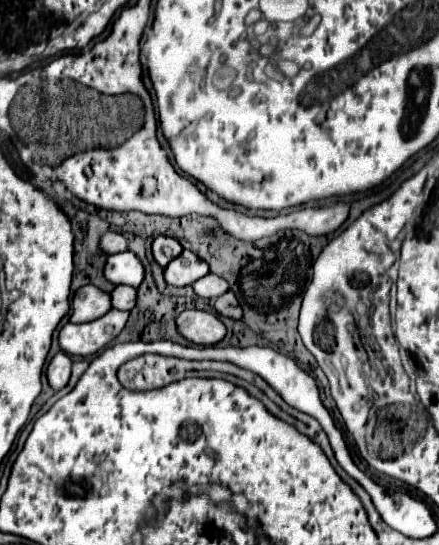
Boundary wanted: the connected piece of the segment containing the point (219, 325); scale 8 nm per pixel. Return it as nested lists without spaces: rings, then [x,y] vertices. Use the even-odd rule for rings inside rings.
[[[182,311],[176,319],[178,331],[192,341],[194,345],[216,345],[224,339],[226,335],[226,325],[218,319],[218,315],[208,313],[208,311]]]

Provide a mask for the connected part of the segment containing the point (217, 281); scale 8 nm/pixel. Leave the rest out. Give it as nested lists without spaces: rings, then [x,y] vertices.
[[[208,273],[206,277],[198,279],[194,285],[194,291],[198,297],[204,297],[204,299],[218,299],[220,295],[224,295],[228,291],[228,281],[214,275],[214,273]]]

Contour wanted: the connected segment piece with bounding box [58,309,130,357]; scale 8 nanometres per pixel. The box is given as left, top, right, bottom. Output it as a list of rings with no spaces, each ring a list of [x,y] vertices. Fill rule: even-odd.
[[[110,309],[104,317],[90,321],[90,323],[82,323],[82,325],[74,325],[74,323],[66,323],[60,331],[60,347],[68,353],[68,355],[94,355],[100,349],[104,349],[126,325],[128,321],[128,311],[120,311],[120,309]]]

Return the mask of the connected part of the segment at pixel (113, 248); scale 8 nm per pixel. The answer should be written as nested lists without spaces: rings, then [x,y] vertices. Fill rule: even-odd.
[[[108,231],[100,239],[100,249],[106,253],[122,253],[124,249],[128,249],[128,239],[124,233]]]

